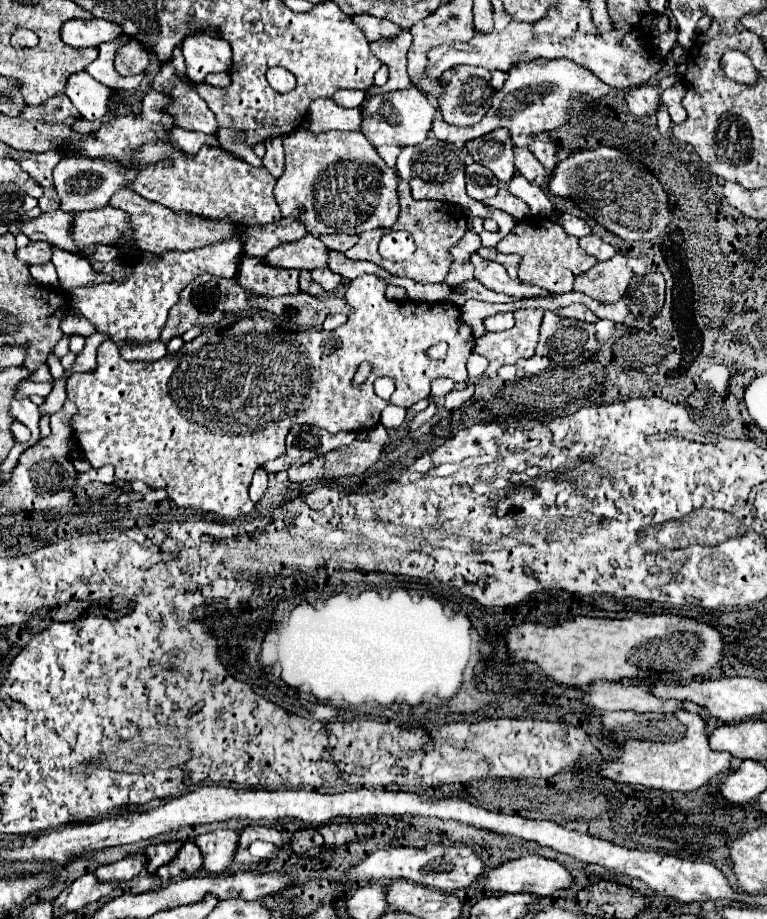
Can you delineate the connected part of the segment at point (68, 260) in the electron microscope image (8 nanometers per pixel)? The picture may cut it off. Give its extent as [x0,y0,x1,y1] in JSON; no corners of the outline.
[51,248,111,290]

